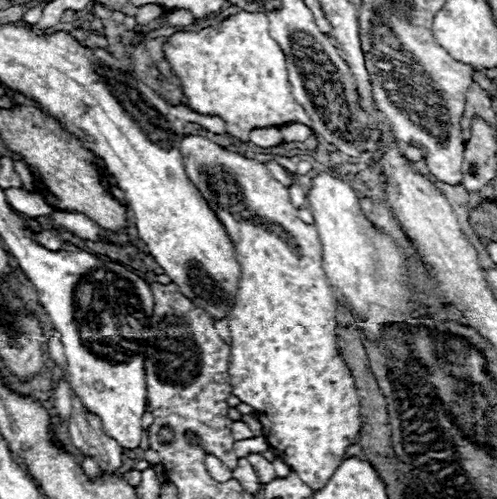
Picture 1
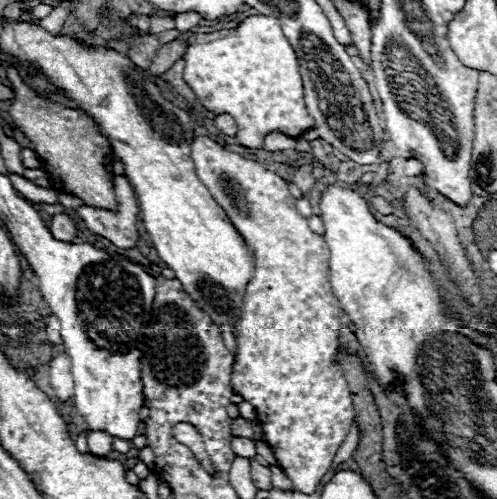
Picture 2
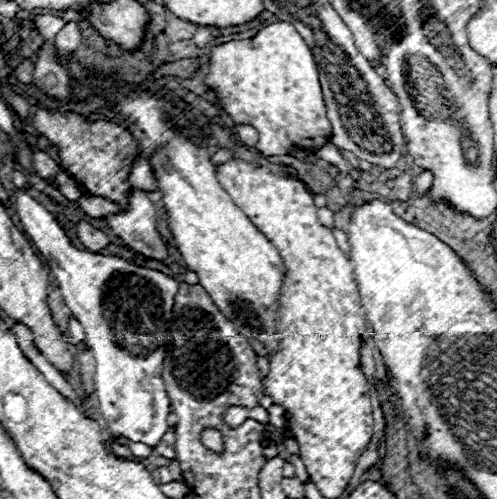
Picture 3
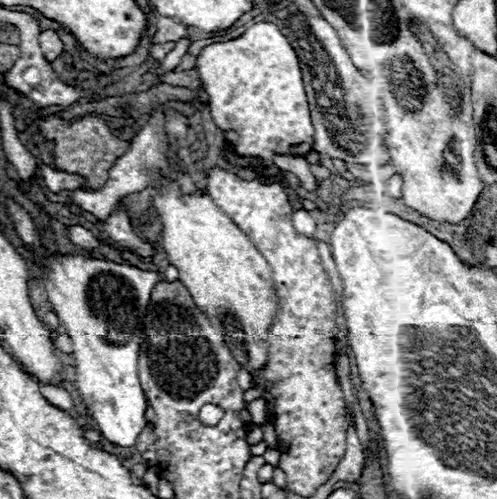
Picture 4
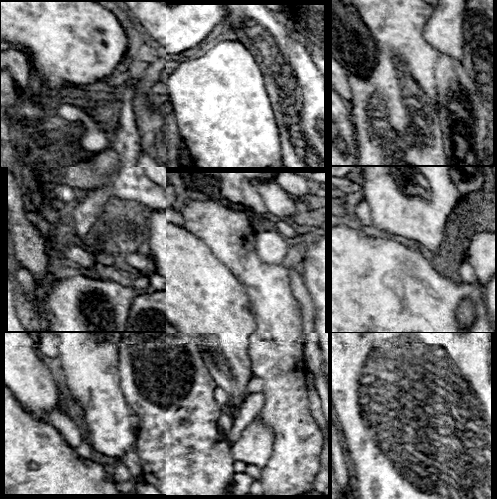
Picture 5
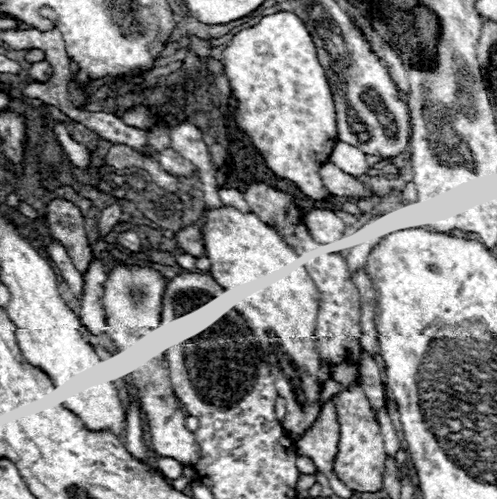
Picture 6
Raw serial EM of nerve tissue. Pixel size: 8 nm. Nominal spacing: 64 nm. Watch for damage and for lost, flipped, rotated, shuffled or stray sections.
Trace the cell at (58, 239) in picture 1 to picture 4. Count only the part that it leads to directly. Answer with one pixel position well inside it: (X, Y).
(81, 238)

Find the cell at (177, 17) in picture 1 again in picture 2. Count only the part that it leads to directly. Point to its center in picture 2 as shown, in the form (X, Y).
(184, 21)

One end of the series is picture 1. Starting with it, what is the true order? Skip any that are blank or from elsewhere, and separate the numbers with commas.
1, 2, 3, 4, 5, 6

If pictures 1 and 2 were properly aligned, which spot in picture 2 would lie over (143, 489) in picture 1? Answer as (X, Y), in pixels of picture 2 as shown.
(135, 485)

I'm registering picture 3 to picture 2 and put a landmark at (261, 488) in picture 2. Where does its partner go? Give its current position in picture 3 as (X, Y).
(287, 494)

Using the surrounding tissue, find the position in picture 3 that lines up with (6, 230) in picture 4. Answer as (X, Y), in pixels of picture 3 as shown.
(27, 234)

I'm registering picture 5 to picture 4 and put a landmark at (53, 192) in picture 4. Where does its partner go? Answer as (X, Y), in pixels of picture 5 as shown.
(35, 205)

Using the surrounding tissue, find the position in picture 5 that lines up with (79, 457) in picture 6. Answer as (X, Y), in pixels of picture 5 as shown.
(29, 460)

